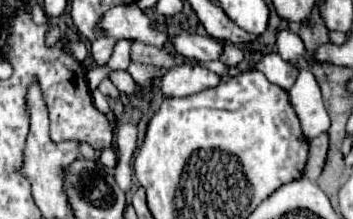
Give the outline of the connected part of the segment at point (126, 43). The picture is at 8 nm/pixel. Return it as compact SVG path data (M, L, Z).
M123 38L123 40L119 40L117 44L115 44L115 50L113 50L113 56L111 56L111 60L109 60L109 64L105 66L105 70L103 72L91 72L89 74L89 80L91 80L91 88L95 88L103 78L107 78L111 72L115 72L115 70L127 70L129 68L129 52L131 52L131 44L133 44L133 40L127 40L127 38Z

